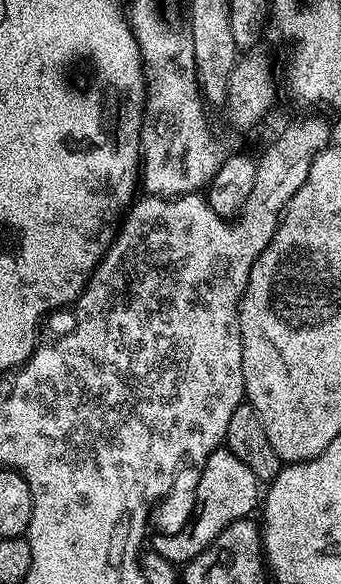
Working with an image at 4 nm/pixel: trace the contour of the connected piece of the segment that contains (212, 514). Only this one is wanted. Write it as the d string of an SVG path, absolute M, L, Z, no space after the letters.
M212 450L200 471L198 498L195 500L193 515L181 531L162 537L159 541L161 543L156 543L155 546L163 557L174 564L184 564L199 556L199 552L206 550L215 536L219 536L219 532L227 528L227 524L250 517L259 506L259 483L255 472L251 472L251 468L247 468L247 464L243 464L243 460L239 460L239 456L235 456L230 450Z

